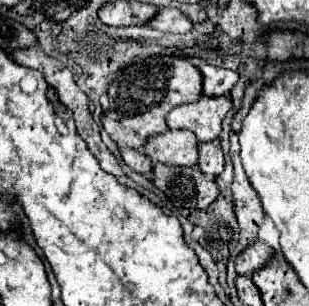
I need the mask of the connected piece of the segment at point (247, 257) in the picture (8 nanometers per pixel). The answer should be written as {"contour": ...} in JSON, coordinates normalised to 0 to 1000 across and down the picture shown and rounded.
{"contour":[[[845,781],[819,788],[819,801],[806,801],[799,814],[786,814],[767,846],[761,846],[761,879],[780,899],[819,899],[819,886],[845,879],[851,866],[871,859],[871,840],[890,827],[890,814],[877,814],[871,801],[858,801]]]}

